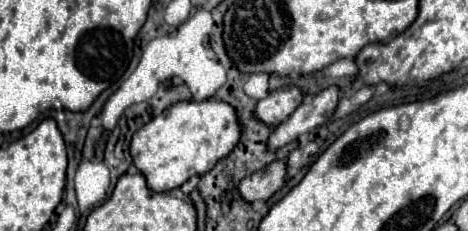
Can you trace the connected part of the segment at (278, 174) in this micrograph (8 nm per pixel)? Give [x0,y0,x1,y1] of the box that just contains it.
[237,160,287,202]

